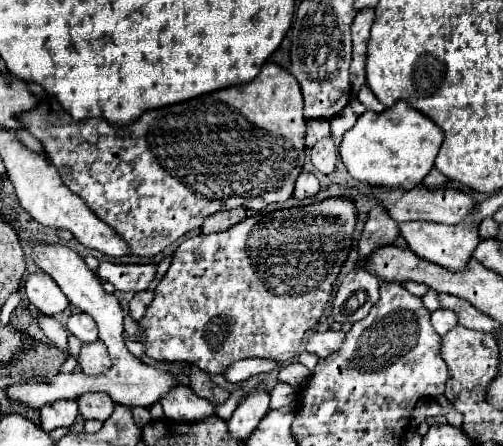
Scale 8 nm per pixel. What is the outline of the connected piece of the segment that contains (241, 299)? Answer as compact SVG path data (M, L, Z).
M329 197L311 205L303 205L303 207L293 207L293 209L277 209L277 211L269 211L269 213L259 213L259 215L251 215L245 221L241 221L239 225L223 231L223 233L215 233L215 235L197 235L191 239L185 239L175 251L173 251L173 261L169 271L165 273L165 277L161 279L161 283L155 289L155 299L151 301L145 317L141 319L141 327L143 327L143 341L147 341L147 355L157 359L157 361L183 361L183 363L193 363L195 367L199 367L201 371L207 371L211 375L223 375L227 371L229 365L233 365L235 361L241 359L249 359L249 357L261 357L261 359L275 359L279 363L285 363L289 359L293 359L299 353L299 345L303 341L303 335L307 329L313 329L313 325L319 323L325 307L331 303L333 297L333 285L341 273L341 267L345 265L351 249L353 249L353 233L355 233L355 225L357 225L357 209L355 209L355 201L349 197Z

